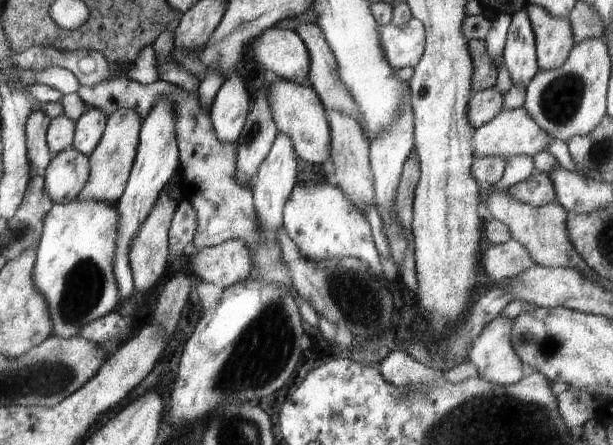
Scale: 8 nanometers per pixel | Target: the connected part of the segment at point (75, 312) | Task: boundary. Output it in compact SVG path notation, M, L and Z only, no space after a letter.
M76 199L66 203L54 203L52 208L46 213L43 220L41 239L37 246L37 260L35 261L35 272L33 274L37 287L45 294L49 309L51 310L51 321L53 322L53 334L58 338L66 337L67 339L79 336L78 331L81 326L88 324L90 321L102 318L114 310L118 304L118 282L115 279L115 253L117 252L117 234L119 230L119 212L116 204L110 201L95 201L94 199Z

